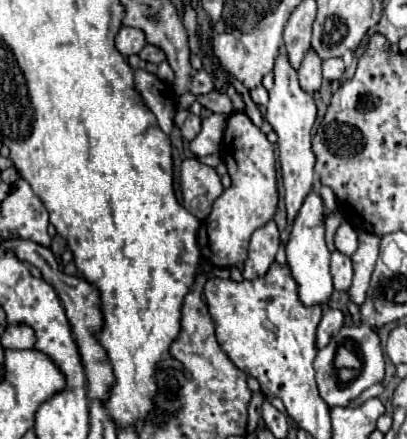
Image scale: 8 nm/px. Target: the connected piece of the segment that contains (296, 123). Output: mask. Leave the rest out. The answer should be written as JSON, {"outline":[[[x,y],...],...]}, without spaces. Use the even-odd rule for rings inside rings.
{"outline":[[[277,56],[273,72],[275,72],[275,86],[269,92],[265,120],[277,132],[281,180],[283,188],[285,188],[285,208],[287,208],[287,220],[291,224],[295,220],[295,216],[299,214],[299,208],[303,206],[303,202],[315,182],[315,172],[313,172],[315,154],[311,152],[311,126],[317,116],[317,106],[313,102],[313,96],[301,90],[299,80],[297,80],[297,72],[287,62],[287,56]]]}

